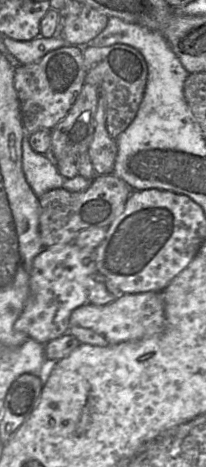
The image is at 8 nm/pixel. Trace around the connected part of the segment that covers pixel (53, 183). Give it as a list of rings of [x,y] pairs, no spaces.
[[[24,131],[22,140],[22,169],[26,181],[37,197],[45,192],[62,188],[66,179],[57,170],[55,161],[49,155],[35,152]]]

